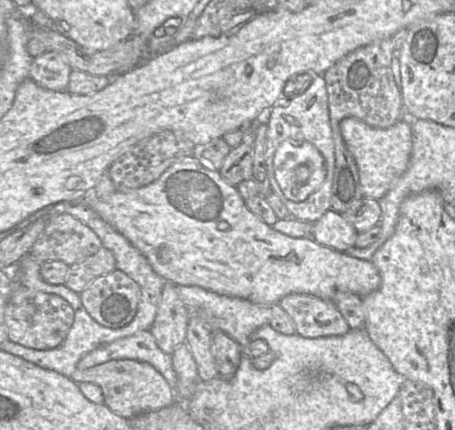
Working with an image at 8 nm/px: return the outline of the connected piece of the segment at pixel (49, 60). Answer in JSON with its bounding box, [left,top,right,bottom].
[29,51,71,91]

